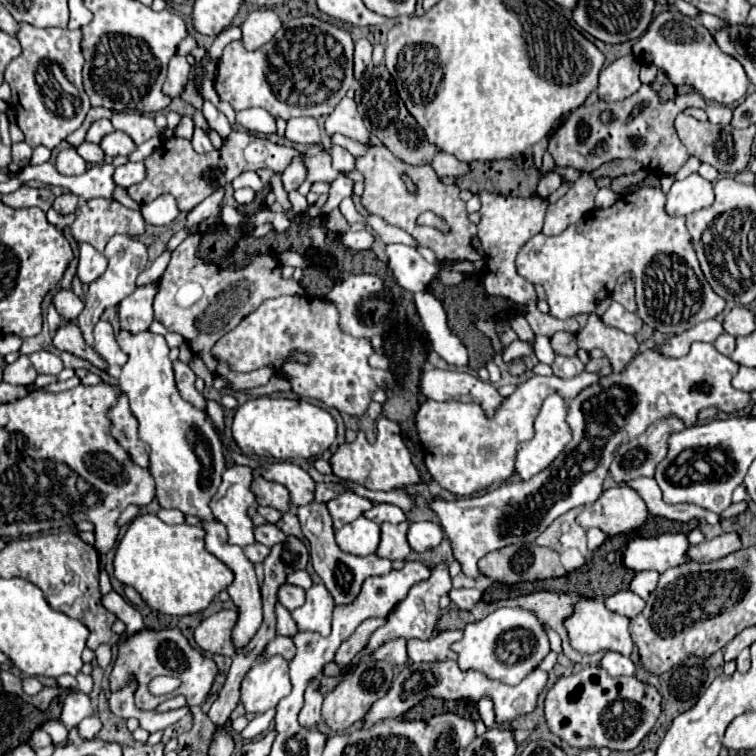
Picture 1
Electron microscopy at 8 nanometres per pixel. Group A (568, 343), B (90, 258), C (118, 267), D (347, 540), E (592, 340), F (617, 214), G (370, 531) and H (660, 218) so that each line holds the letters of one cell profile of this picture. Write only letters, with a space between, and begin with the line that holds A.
A
B
C
D G
E
F H

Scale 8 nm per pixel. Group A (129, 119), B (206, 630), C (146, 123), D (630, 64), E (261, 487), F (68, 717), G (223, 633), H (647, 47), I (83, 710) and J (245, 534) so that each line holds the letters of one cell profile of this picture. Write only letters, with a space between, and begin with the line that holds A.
A C
B G
D
E
F I
H
J

